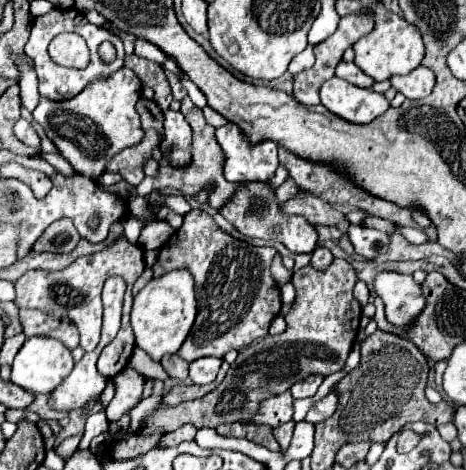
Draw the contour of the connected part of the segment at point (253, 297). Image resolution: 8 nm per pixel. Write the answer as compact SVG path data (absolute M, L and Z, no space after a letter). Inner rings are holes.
M192 209L184 217L182 227L174 231L170 241L158 251L157 261L152 267L154 278L174 269L188 269L194 275L198 315L192 333L186 337L178 353L184 361L190 363L200 357L224 357L228 351L240 351L252 341L268 335L268 325L282 307L280 287L270 273L274 255L274 247L252 247L224 233L206 211ZM209 272L214 273L210 279L218 279L218 283L206 285Z

